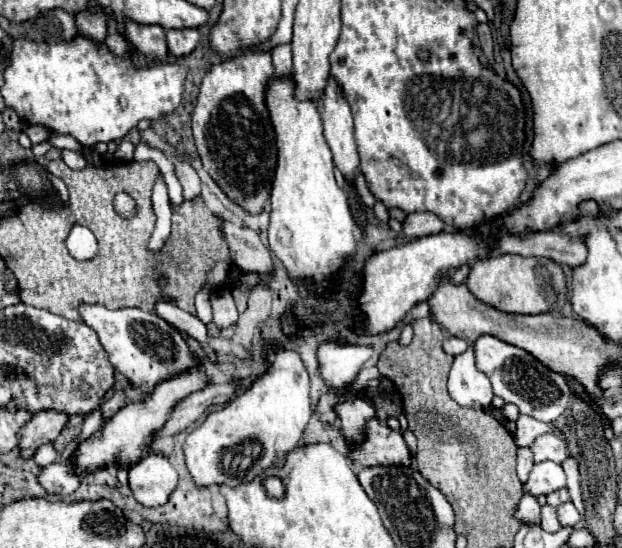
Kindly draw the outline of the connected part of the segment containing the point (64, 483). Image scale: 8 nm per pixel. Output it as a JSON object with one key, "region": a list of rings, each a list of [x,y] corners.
{"region":[[[50,464],[40,472],[38,480],[46,488],[46,492],[58,496],[70,496],[80,486],[82,474],[70,464]]]}

